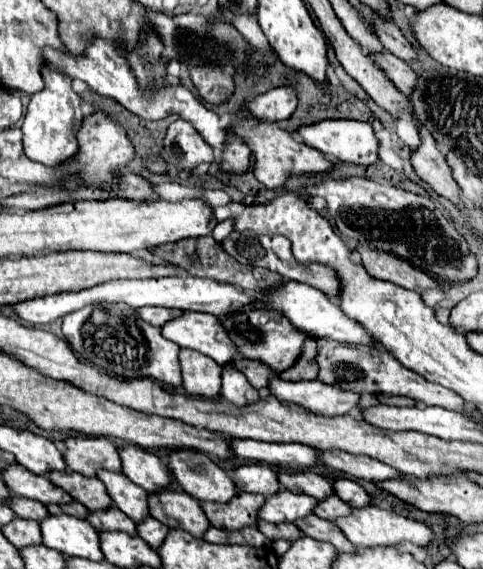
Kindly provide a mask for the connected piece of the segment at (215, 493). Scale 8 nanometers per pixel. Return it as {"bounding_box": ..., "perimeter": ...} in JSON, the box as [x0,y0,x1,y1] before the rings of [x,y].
{"bounding_box":[168,449,236,503],"perimeter":[[[176,449],[168,455],[168,467],[178,485],[198,501],[226,503],[236,493],[232,479],[206,453]]]}

